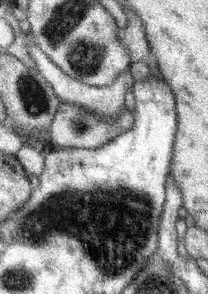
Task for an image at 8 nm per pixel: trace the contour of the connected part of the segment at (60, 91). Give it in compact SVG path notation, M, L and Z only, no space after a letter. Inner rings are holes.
M31 33L25 35L28 36L29 40L32 40L32 57L36 60L36 66L38 66L40 74L42 74L50 85L52 85L54 93L58 96L60 102L74 103L86 107L88 111L92 111L92 113L96 115L102 115L102 117L106 117L106 119L108 119L108 117L114 119L114 117L118 117L118 115L122 113L122 109L125 107L124 101L126 90L135 82L130 70L124 71L123 74L115 80L114 84L107 87L97 88L84 84L58 68L58 66L48 58L48 55L46 55L46 53L44 53L44 51L36 44L36 40Z

